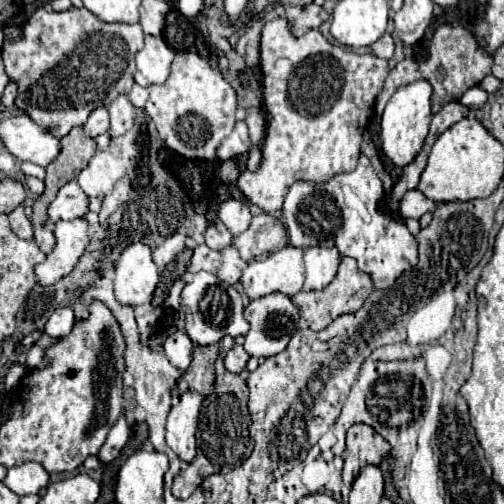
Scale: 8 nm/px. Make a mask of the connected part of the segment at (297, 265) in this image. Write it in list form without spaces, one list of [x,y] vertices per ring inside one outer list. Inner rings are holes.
[[[291,244],[265,258],[251,260],[241,276],[245,294],[251,300],[267,296],[275,290],[293,296],[303,288],[303,280],[303,248],[295,248]]]

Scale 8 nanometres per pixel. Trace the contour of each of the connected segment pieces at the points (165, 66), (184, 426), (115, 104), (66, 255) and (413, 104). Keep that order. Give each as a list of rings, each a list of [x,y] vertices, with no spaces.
[[[145,36],[145,46],[135,54],[135,82],[141,86],[163,84],[169,76],[173,50],[159,36]]]
[[[187,390],[179,396],[179,402],[171,408],[167,416],[167,444],[185,462],[191,462],[195,458],[197,448],[195,430],[201,402],[203,402],[201,394]]]
[[[119,96],[107,108],[109,108],[109,114],[111,114],[111,126],[109,126],[111,138],[123,136],[127,130],[131,130],[133,120],[135,120],[135,108],[131,106],[127,96]]]
[[[83,218],[77,220],[61,220],[55,224],[55,248],[47,254],[45,262],[35,266],[37,282],[41,286],[51,286],[69,274],[79,258],[83,256],[89,238],[87,238],[87,222]]]
[[[415,80],[403,88],[399,88],[387,102],[383,118],[381,118],[381,148],[395,166],[407,166],[413,162],[417,152],[423,146],[423,140],[429,132],[431,124],[431,92],[433,86],[427,80]]]

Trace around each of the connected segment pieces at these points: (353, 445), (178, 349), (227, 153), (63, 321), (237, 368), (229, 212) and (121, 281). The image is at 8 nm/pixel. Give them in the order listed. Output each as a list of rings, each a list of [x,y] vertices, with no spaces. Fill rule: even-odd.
[[[367,424],[351,426],[347,430],[347,450],[345,450],[345,466],[343,466],[345,484],[353,482],[365,464],[377,466],[389,450],[391,450],[389,442],[381,438],[371,426]]]
[[[173,332],[171,336],[167,336],[167,342],[163,342],[165,354],[169,358],[169,362],[179,368],[181,372],[185,372],[191,364],[191,352],[193,352],[193,344],[187,338],[185,332]]]
[[[237,122],[233,132],[219,144],[217,150],[217,158],[219,160],[231,160],[231,158],[239,158],[249,154],[249,150],[253,148],[251,140],[249,140],[249,132],[247,132],[247,124],[245,122]]]
[[[57,308],[51,318],[45,324],[45,334],[49,334],[51,338],[63,338],[71,332],[75,324],[75,316],[73,316],[73,308]]]
[[[235,344],[235,346],[227,352],[227,356],[225,356],[225,368],[227,368],[229,372],[241,372],[241,370],[245,368],[247,360],[249,360],[249,354],[243,350],[243,346]]]
[[[229,198],[219,206],[219,220],[229,228],[233,236],[245,232],[251,224],[251,212],[245,202]]]
[[[143,242],[129,244],[115,266],[115,296],[121,304],[139,306],[153,298],[159,282],[159,268],[153,262],[151,248]]]

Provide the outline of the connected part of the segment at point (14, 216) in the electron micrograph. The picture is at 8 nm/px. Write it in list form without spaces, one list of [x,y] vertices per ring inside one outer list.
[[[17,206],[15,210],[11,210],[9,222],[11,222],[13,232],[15,232],[19,238],[33,240],[33,224],[31,224],[29,218],[23,214],[23,206]]]

